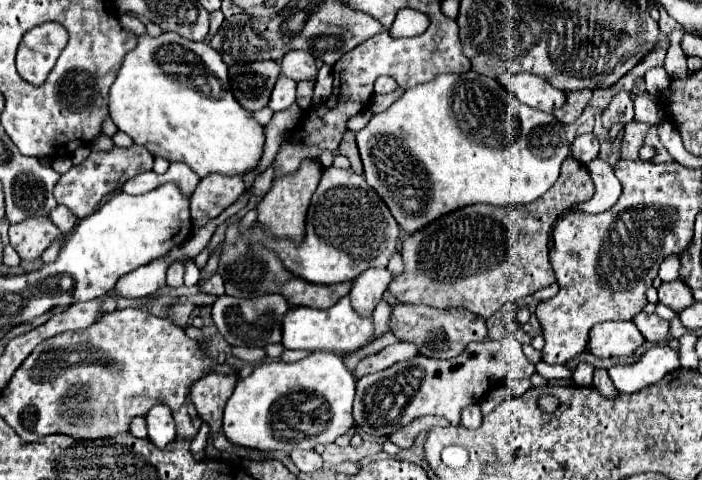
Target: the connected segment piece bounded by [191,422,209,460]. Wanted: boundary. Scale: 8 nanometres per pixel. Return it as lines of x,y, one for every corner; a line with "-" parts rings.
203,422
201,427
199,428
198,434
195,436
195,442
193,442
193,456
196,460
201,460
204,457
200,457
200,455
204,455
204,448
207,444
209,433
209,426
206,422

